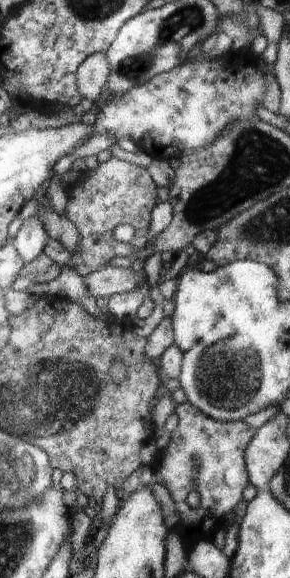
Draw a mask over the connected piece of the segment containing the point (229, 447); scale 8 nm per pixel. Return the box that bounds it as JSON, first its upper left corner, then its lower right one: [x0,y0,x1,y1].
[153,402,255,556]

